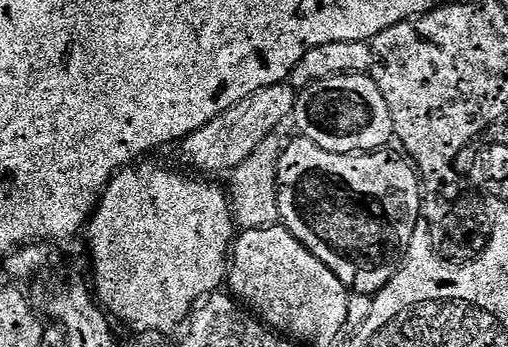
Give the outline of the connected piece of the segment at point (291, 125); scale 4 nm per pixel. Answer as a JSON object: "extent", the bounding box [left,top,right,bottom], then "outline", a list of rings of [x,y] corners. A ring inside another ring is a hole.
{"extent":[230,116,298,230],"outline":[[[295,116],[282,119],[258,147],[238,168],[231,170],[232,189],[230,185],[230,200],[232,202],[232,215],[241,230],[268,229],[271,225],[280,221],[278,211],[278,191],[276,180],[278,179],[278,163],[280,156],[284,154],[284,146],[288,145],[298,136]]]}

